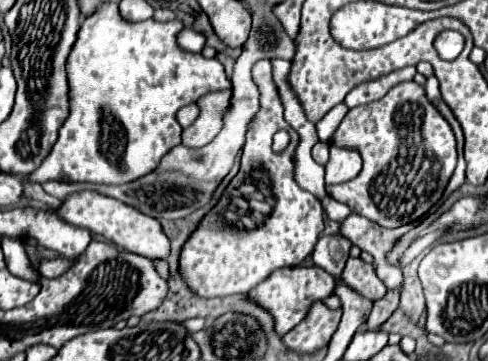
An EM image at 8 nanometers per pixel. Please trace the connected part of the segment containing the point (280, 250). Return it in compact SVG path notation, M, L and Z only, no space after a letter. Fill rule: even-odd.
M269 58L259 60L255 64L253 80L261 92L261 110L249 126L237 178L230 181L227 192L224 191L219 204L203 218L201 226L185 242L181 252L181 272L187 284L191 286L191 290L203 298L249 292L253 286L263 282L273 270L301 264L313 252L317 238L323 232L321 202L295 182L295 148L299 144L299 136L283 118L283 102L277 86L273 84ZM255 128L257 128L257 134L251 132ZM277 130L287 130L291 136L291 144L283 154L275 154L271 150L273 134ZM259 168L265 174L269 174L269 182L275 198L269 218L261 226L257 226L257 230L237 230L237 226L221 226L221 210L226 209L231 198L229 190L237 190L243 178L247 178L247 174Z

